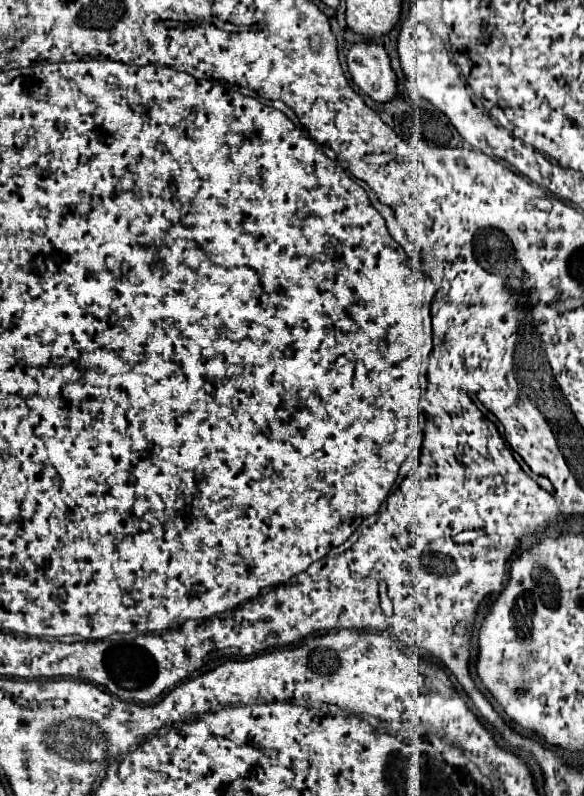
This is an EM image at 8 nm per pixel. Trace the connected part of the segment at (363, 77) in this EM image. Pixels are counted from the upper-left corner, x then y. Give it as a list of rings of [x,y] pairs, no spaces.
[[[355,43],[347,53],[347,69],[355,85],[377,103],[397,95],[397,77],[381,43]]]

